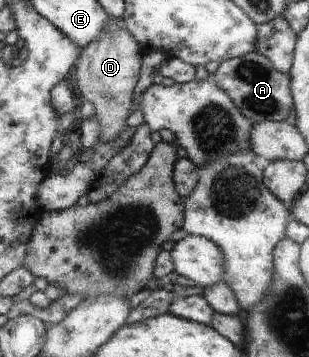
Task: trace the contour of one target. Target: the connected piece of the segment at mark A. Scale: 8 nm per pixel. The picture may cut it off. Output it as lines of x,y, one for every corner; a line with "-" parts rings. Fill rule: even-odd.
255,52
221,61
211,78
252,123
285,122
289,109
293,108
289,76
277,72
267,58

